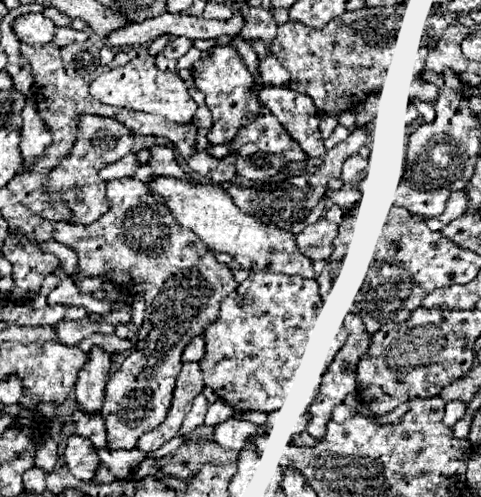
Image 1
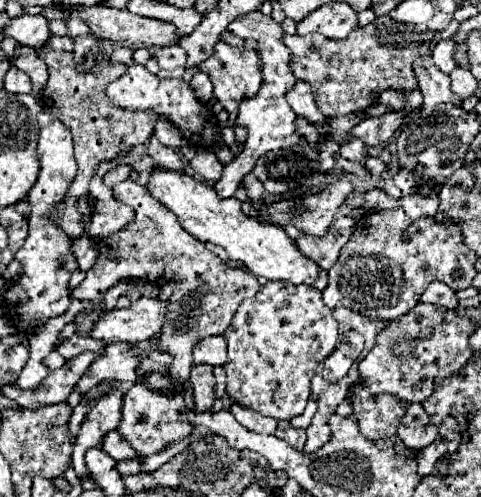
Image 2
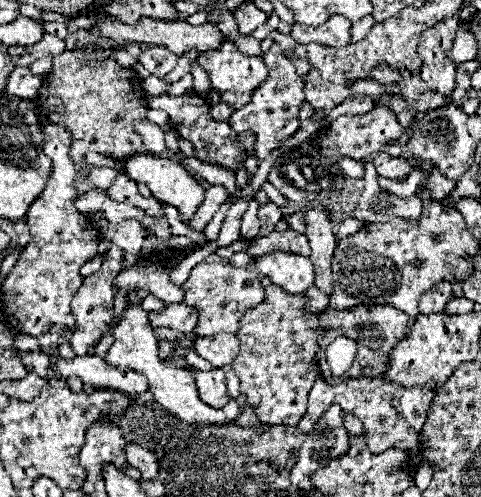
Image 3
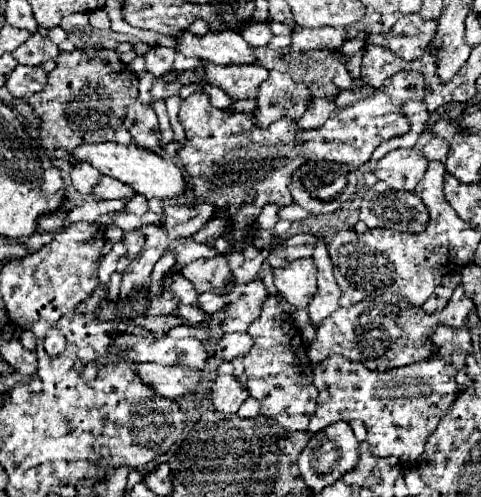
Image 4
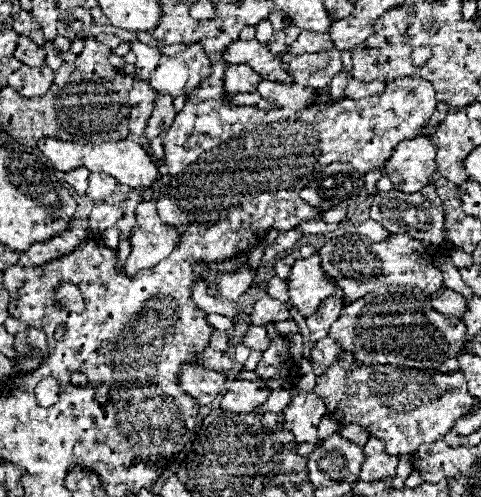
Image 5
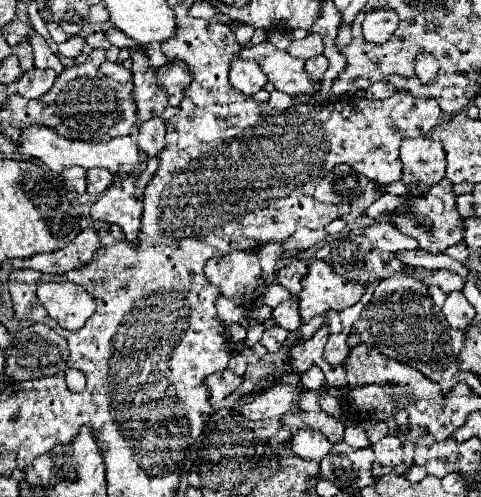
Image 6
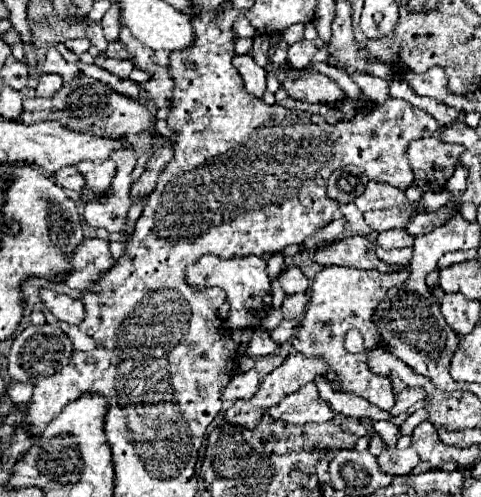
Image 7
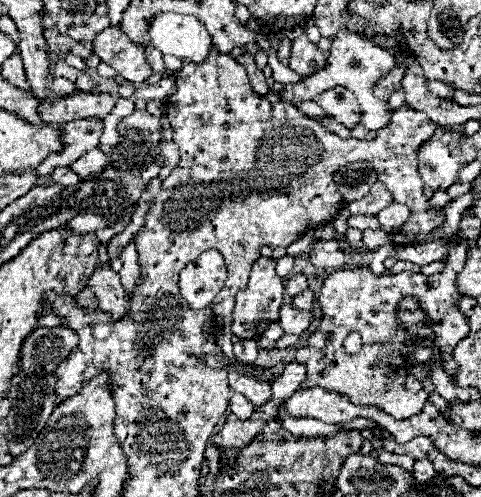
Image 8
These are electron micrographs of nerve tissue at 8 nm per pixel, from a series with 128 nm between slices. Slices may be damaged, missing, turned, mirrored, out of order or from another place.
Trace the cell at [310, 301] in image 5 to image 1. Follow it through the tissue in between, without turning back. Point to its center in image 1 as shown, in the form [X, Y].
[206, 210]

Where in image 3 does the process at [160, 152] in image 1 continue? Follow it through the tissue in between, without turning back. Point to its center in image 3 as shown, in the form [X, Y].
[154, 139]

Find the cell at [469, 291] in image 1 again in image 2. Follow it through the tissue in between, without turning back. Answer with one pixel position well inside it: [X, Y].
[440, 294]

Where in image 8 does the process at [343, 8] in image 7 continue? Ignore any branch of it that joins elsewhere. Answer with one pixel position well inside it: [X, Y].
[353, 63]

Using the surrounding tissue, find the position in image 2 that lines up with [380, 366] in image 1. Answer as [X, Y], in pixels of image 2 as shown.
[370, 362]

